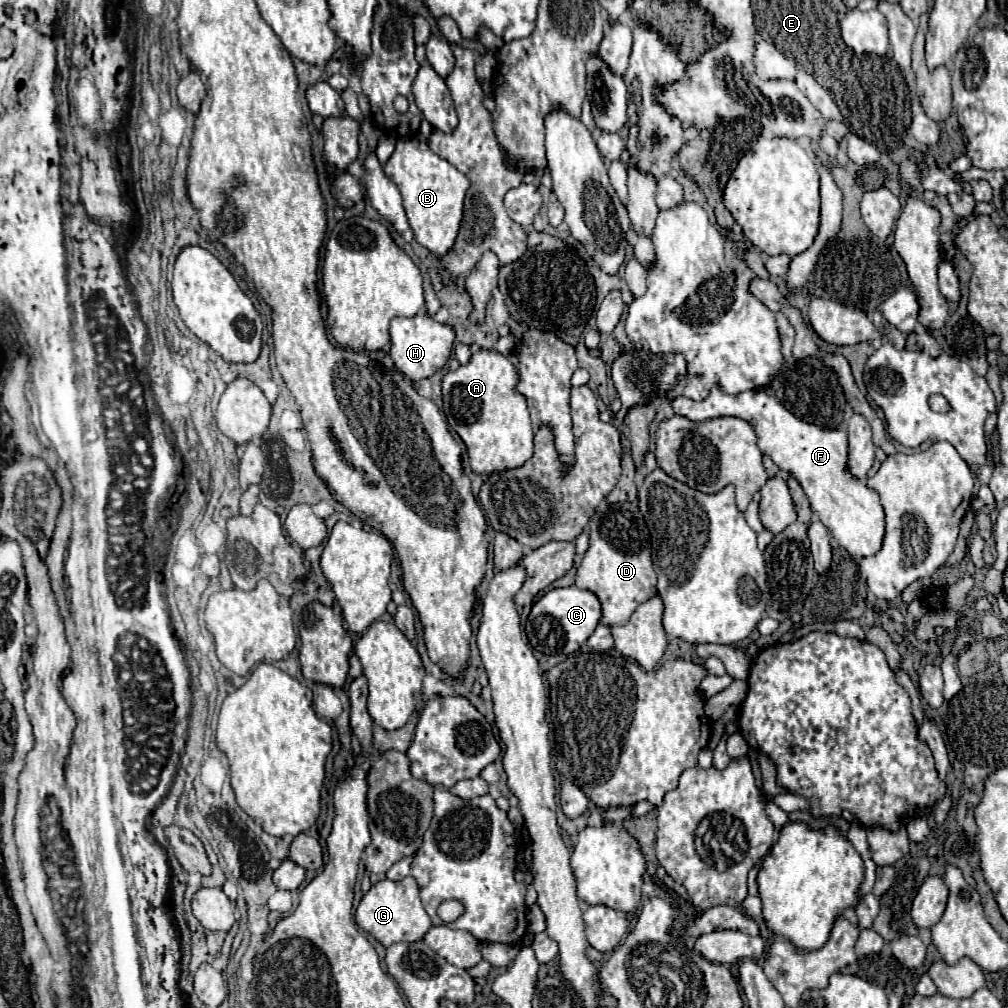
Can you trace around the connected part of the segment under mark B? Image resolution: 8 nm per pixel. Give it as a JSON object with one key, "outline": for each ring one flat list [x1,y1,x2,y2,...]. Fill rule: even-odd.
{"outline":[[417,139,397,141,397,147,389,161,383,165,383,171,403,195,403,207,407,211,417,243,435,255,445,255,453,247,463,219,463,199,469,187,469,179,449,161,435,155,425,141]]}

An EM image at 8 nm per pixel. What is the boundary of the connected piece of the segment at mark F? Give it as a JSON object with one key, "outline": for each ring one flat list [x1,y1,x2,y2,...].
{"outline":[[713,387,703,401,693,401,679,395,677,399,669,399,669,403,675,415,681,415,693,423,715,417,739,417,747,421,759,437,759,449,767,453,783,473,789,473,799,481,811,499,811,509,833,533,839,547,847,549,851,557,871,557,881,549,885,537,885,513,877,491,867,487,865,481,859,481,849,471,845,429,839,427,835,431,827,431,823,427,803,423,765,391,729,395,721,387]]}

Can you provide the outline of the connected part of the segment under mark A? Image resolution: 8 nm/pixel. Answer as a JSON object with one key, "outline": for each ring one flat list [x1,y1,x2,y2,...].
{"outline":[[477,349,467,365,443,375,447,423,467,445,471,469,479,475,521,467,533,455,533,425,525,395,517,393,519,371,495,349]]}

